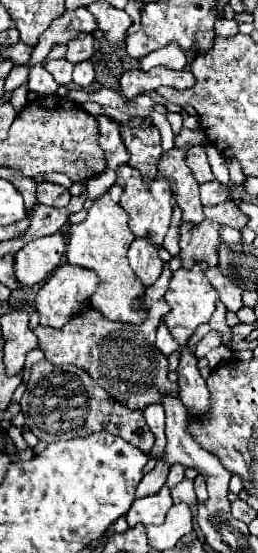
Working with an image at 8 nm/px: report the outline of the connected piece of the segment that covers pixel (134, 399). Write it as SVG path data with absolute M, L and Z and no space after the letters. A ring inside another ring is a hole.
M166 265L160 279L146 289L144 305L150 309L150 315L146 317L146 323L142 323L140 327L130 327L128 323L110 323L94 307L84 307L62 329L38 325L34 333L46 359L52 365L76 365L86 369L100 387L104 387L120 403L126 403L130 409L146 409L150 403L160 403L162 393L178 395L178 385L170 383L166 377L166 357L160 355L160 351L154 347L158 323L162 321L162 315L166 315L168 311L164 293L170 283L170 275L172 271Z

